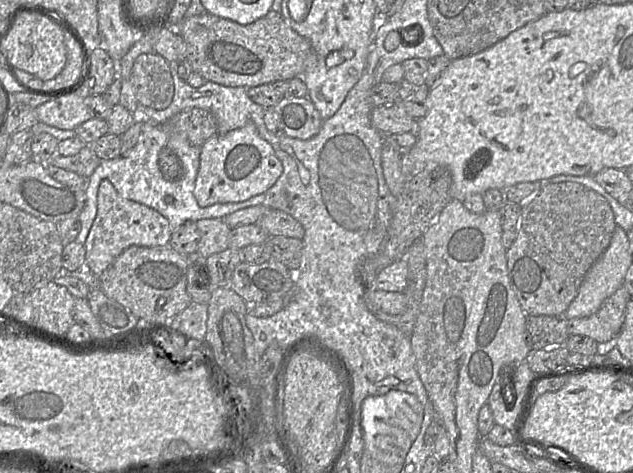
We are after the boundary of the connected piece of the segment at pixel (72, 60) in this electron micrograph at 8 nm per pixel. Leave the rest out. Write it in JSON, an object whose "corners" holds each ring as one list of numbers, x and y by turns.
{"corners":[[70,39,67,60,60,74,51,80,42,80,39,78,29,80,27,87,46,91,66,87,77,79,81,66,82,55,80,48,73,39]]}

